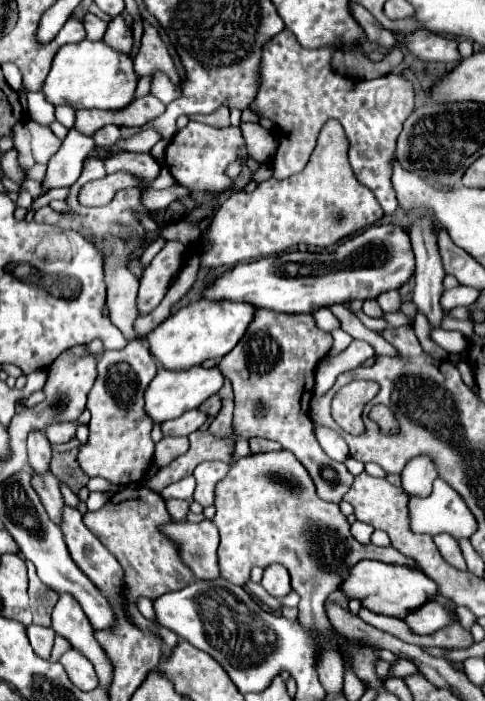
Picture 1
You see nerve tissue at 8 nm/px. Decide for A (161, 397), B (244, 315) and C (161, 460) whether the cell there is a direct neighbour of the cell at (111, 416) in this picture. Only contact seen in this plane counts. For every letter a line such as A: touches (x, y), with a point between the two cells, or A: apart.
A: touches (143, 398)
B: touches (149, 353)
C: touches (153, 453)

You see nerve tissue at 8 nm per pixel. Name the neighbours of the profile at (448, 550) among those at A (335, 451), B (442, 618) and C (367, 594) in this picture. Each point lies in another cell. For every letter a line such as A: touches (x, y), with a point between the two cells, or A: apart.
A: apart
B: apart
C: apart

